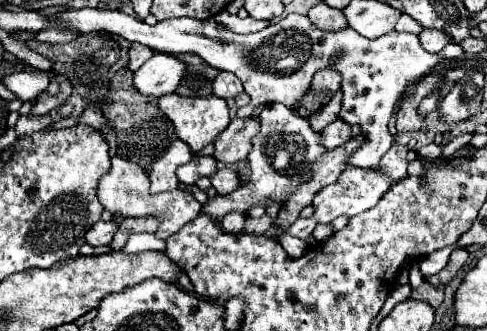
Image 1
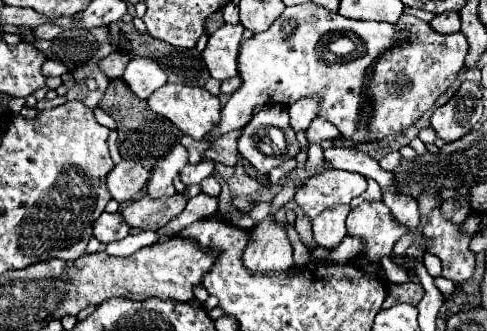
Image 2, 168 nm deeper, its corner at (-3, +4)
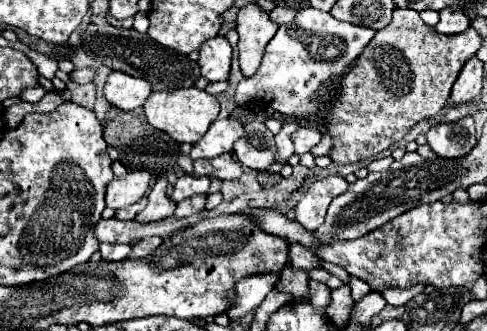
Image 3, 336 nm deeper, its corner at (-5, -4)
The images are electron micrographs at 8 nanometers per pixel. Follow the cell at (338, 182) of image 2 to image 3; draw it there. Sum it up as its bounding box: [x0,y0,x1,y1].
[295,176,349,230]

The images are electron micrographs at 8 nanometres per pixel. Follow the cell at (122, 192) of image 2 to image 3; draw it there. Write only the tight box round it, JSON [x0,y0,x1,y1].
[105,172,151,208]

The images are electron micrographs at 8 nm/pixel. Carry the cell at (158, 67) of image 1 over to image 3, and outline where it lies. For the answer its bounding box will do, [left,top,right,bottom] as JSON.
[103,72,151,110]

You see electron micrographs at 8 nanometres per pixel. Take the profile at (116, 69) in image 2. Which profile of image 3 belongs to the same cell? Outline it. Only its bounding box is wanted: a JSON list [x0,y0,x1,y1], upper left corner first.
[69,68,95,84]

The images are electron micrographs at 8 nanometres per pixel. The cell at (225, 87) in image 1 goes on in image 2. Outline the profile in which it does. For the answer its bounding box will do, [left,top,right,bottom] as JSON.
[203,24,245,80]

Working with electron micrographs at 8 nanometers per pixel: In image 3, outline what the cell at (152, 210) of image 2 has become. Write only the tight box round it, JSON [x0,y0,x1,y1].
[115,198,147,220]

